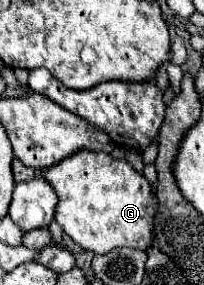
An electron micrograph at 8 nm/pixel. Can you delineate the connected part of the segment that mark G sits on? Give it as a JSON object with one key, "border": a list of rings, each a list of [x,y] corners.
{"border":[[[78,150],[72,156],[58,162],[56,166],[42,170],[42,178],[56,190],[58,196],[58,210],[54,214],[54,220],[84,250],[90,250],[94,254],[108,254],[110,250],[122,246],[138,248],[138,250],[146,250],[150,246],[154,214],[156,214],[156,198],[146,178],[138,174],[128,162],[116,160],[106,152]]]}

